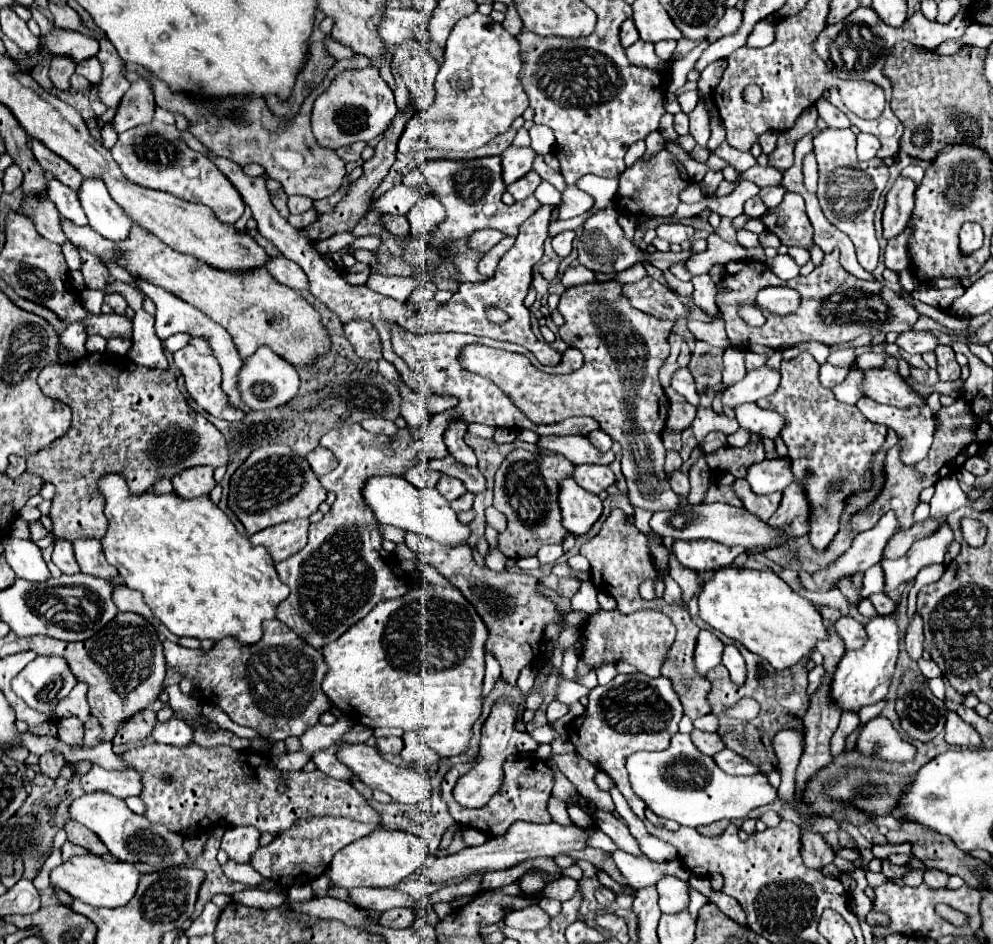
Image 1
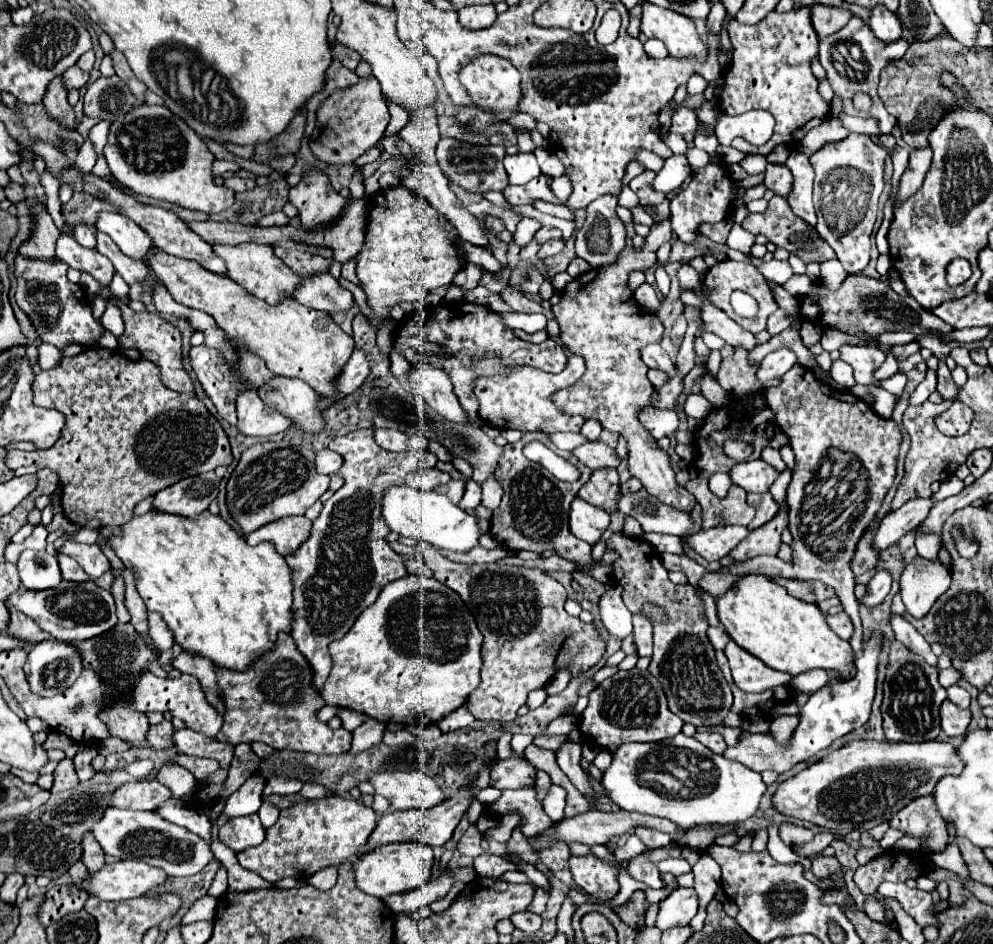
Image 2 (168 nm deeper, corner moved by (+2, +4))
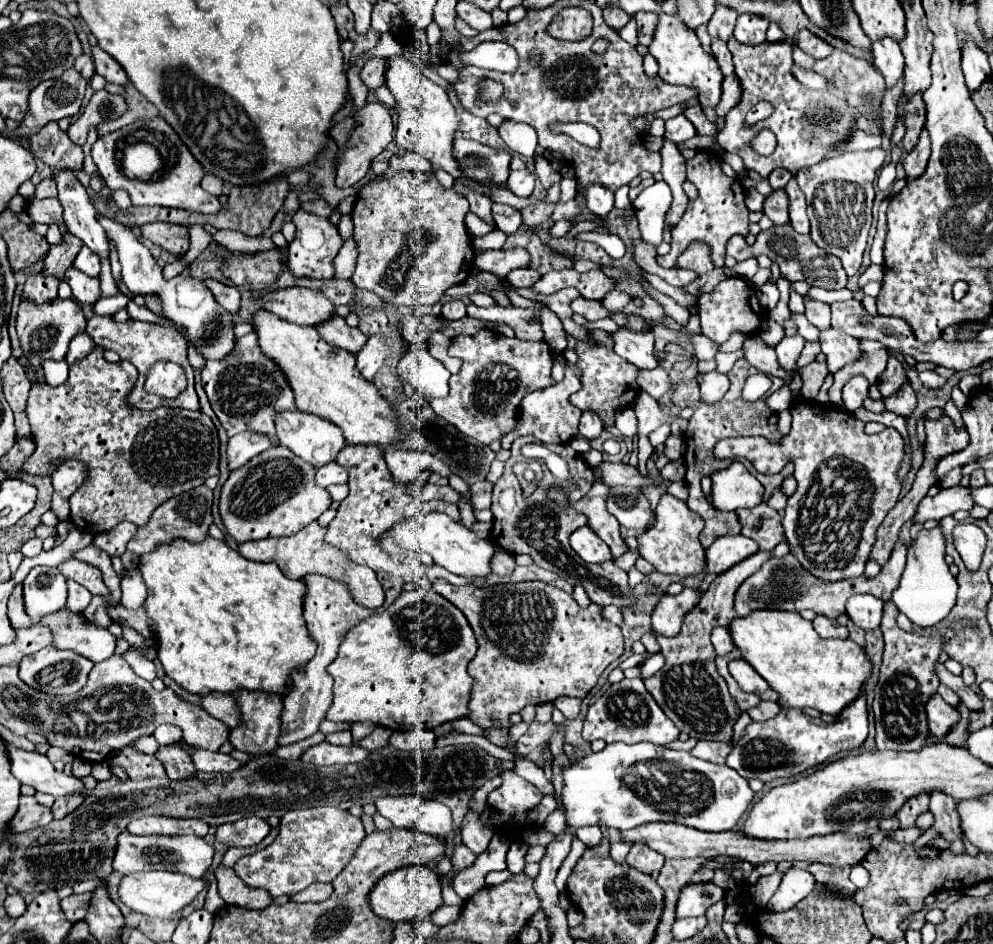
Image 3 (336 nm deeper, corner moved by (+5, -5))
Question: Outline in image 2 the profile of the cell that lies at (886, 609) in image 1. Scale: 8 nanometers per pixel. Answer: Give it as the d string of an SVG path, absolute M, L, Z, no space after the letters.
M890 614L890 626L892 626L892 630L894 630L894 634L896 634L896 640L898 640L900 644L904 644L910 652L920 654L930 666L936 666L938 656L932 654L930 644L920 636L920 632L918 632L914 626L910 626L910 622L908 622L904 616L900 616L900 614Z

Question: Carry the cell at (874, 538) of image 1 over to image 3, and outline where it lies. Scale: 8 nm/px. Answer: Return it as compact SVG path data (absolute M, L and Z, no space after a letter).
M955 485L949 489L941 489L935 497L925 497L915 513L915 521L925 523L927 519L941 521L947 515L953 515L959 509L969 511L975 505L971 497L971 489L963 485Z

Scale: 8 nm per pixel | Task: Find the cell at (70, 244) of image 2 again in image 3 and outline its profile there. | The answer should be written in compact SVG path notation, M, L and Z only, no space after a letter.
M71 267L71 271L67 271L65 281L73 289L73 297L83 305L93 307L103 295L101 287L99 287L99 281L97 279L87 279L87 275L83 275L81 271L75 271L75 267Z

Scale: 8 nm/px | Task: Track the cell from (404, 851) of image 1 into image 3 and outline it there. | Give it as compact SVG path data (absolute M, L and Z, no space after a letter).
M415 865L415 867L403 867L399 871L387 873L379 883L375 885L375 891L371 891L371 909L377 917L399 923L399 921L411 921L421 923L431 919L431 913L443 905L441 897L441 883L437 873L427 865Z

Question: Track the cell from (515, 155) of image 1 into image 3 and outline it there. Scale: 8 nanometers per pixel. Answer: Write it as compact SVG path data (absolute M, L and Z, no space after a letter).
M527 169L511 171L507 185L517 197L529 197L533 193L533 187L535 187L535 175Z

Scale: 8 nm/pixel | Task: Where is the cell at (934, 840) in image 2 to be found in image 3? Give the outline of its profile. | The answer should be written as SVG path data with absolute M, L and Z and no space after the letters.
M919 793L911 799L907 799L907 803L903 803L903 807L897 811L899 823L903 829L915 825L915 819L929 809L929 793Z

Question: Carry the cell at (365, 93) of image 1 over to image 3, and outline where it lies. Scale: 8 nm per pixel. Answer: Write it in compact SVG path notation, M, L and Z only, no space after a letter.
M367 103L359 113L357 113L357 119L359 119L359 125L357 129L353 131L349 143L347 143L347 149L345 153L341 155L339 159L339 167L337 167L337 177L335 177L335 185L339 189L345 189L345 187L353 187L357 185L369 171L373 159L393 141L393 121L391 121L391 115L387 111L387 107L379 105L379 103Z

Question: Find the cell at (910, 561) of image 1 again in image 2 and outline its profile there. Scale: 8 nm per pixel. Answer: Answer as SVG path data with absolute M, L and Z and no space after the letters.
M876 570L876 574L872 576L872 580L866 586L866 596L864 596L864 604L866 606L878 606L882 604L882 600L888 596L892 586L892 574L888 570Z

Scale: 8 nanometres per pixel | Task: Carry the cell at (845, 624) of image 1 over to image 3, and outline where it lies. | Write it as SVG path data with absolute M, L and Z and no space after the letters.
M815 615L813 629L825 639L847 639L849 637L847 627L839 625L835 619L829 619L829 617L823 617L823 615Z

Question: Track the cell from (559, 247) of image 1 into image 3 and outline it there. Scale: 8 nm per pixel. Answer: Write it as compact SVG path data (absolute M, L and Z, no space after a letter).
M515 269L511 275L507 275L507 281L513 287L533 287L533 283L539 279L539 273L535 269Z

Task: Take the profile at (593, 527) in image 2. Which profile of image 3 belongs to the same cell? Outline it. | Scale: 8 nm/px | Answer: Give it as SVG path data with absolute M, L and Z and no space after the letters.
M581 527L571 535L571 547L587 563L605 563L611 559L607 543L603 543L589 527Z

